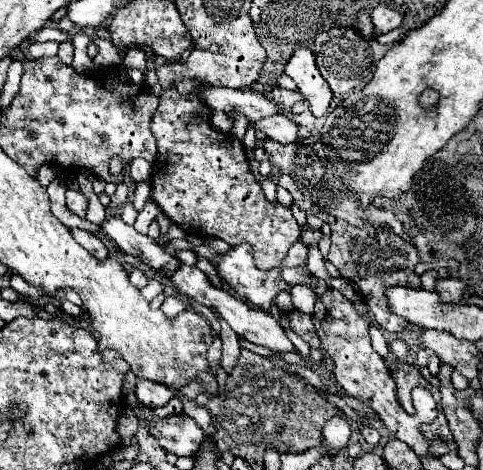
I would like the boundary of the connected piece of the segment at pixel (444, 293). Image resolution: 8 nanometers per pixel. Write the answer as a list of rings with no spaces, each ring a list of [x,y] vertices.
[[[443,279],[437,283],[437,295],[441,297],[441,301],[449,301],[449,303],[461,303],[465,289],[467,289],[465,281],[459,279]]]

